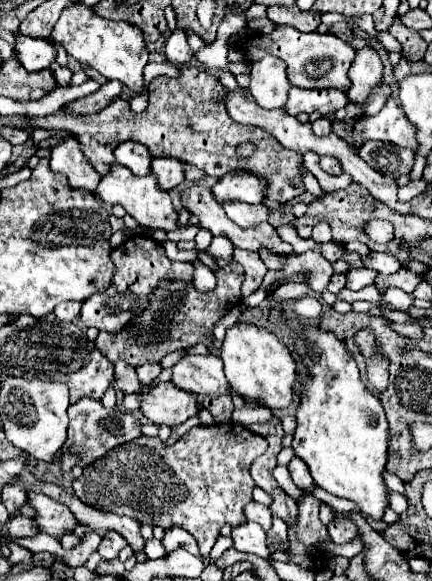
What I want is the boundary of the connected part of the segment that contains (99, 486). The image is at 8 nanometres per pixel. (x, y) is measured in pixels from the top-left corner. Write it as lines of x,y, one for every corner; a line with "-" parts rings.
235,423
193,427
171,447
167,447
159,437
143,435
139,439
133,439
131,443
123,443
111,449
107,455
103,455
103,459
97,459
89,467
85,467
83,475
79,479
73,479
73,491
77,499
95,509
127,515
137,519
139,523
159,525
163,529
181,527
189,531
199,541
203,559
209,561
209,551
219,537
219,529
225,523
229,523
231,527
245,523
243,507
251,501
251,491
255,487
255,481
249,475
249,467
253,459
257,459
257,455
263,455
265,451
267,441
261,435
255,435
247,427

